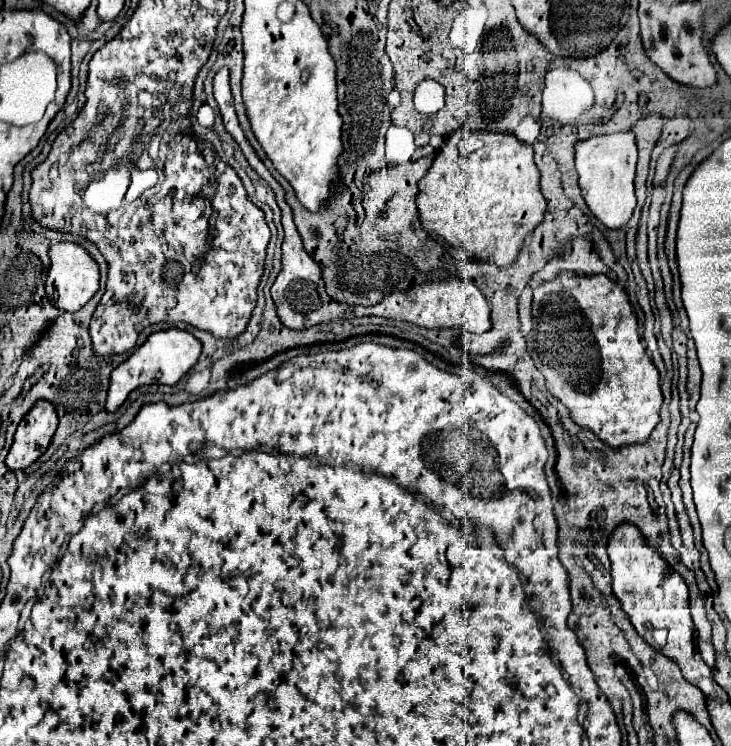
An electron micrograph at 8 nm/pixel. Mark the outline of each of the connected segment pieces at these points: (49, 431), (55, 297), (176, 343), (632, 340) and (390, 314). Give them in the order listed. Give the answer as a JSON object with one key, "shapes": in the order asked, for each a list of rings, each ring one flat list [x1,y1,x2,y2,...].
{"shapes":[[[38,400,16,430,14,444,6,456,6,466,10,466,12,472,26,470,32,462,38,460,40,454,46,452,56,426,58,416,54,406,46,400]],[[58,242,50,248,50,272,46,280,46,296,48,300,64,312,78,312,100,288,100,268,96,260,74,242]],[[168,328,168,330,160,330,154,332,140,348,134,350,134,354,124,360,110,376,110,388,108,388,108,396,106,396,106,412,116,412,122,402,128,398,128,394,140,386,146,384,168,384,174,386,200,358,202,352,202,344,200,340,196,340,190,332,178,330,178,328]],[[560,272,554,280,534,288,532,322,532,330,526,334,528,352,544,374,548,392,568,408,572,420,578,426,590,428,612,448,644,442,660,422,660,376,640,342,638,322,624,288,604,274,578,276,574,272]],[[446,278,426,284,416,284,406,292,394,292,386,296,380,304,366,308,366,316,384,316,394,320,406,320,424,328,462,328,466,332,482,334,492,328,490,306,484,294,476,288,472,280]]]}

